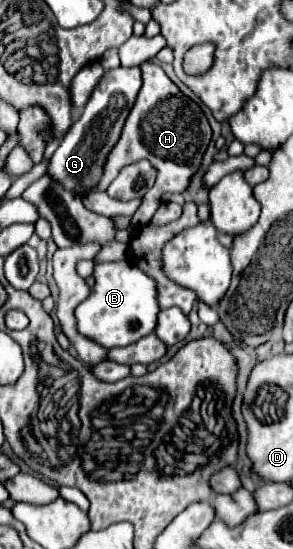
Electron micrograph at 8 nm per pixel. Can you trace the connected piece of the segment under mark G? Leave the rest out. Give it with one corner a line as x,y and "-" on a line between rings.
119,66
115,70
107,70
101,76
99,84
91,92
89,102
83,108
81,118
73,122
73,126
69,128
69,134
65,134
61,146
51,156
51,164
47,172
53,178
57,178
67,190
75,192
73,188
79,188
79,186
87,186
87,188
95,186
95,182
101,178
105,158
109,150
115,146
115,142
119,140
121,128
135,104
139,88
141,88
139,66
133,66
133,68

